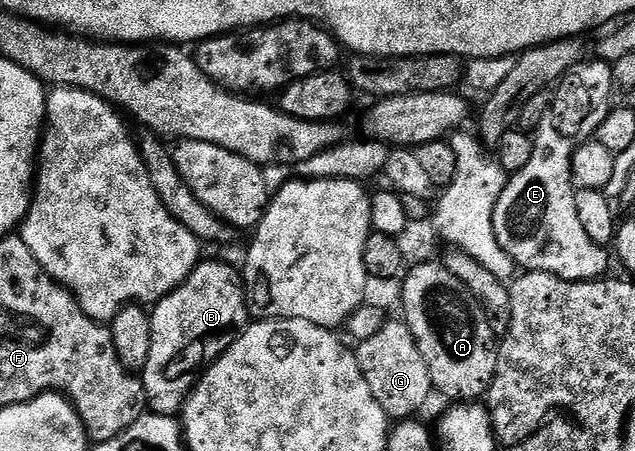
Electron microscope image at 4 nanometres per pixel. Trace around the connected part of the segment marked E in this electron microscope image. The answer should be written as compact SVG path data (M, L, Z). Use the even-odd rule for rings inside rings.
M597 59L583 60L581 65L569 69L553 90L550 110L544 116L538 131L533 134L532 160L528 162L528 167L524 167L524 171L513 174L507 180L506 187L494 208L494 234L500 247L514 260L519 270L556 275L562 281L596 281L607 276L606 268L610 265L610 259L612 261L611 254L603 246L588 239L588 234L584 232L584 227L576 215L576 186L572 175L572 159L574 152L597 134L600 123L608 119L612 108L613 69L611 62Z

